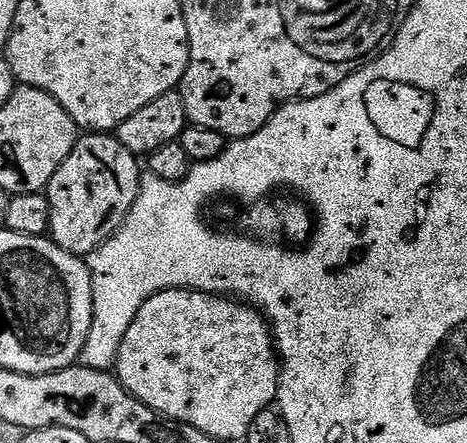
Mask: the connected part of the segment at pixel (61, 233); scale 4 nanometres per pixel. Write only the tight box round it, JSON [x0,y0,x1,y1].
[45,133,141,255]

